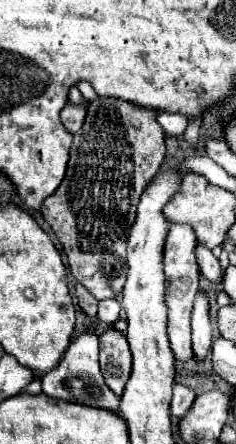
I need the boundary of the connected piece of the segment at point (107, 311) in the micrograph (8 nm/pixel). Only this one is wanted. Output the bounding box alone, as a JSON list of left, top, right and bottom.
[98,300,120,324]

